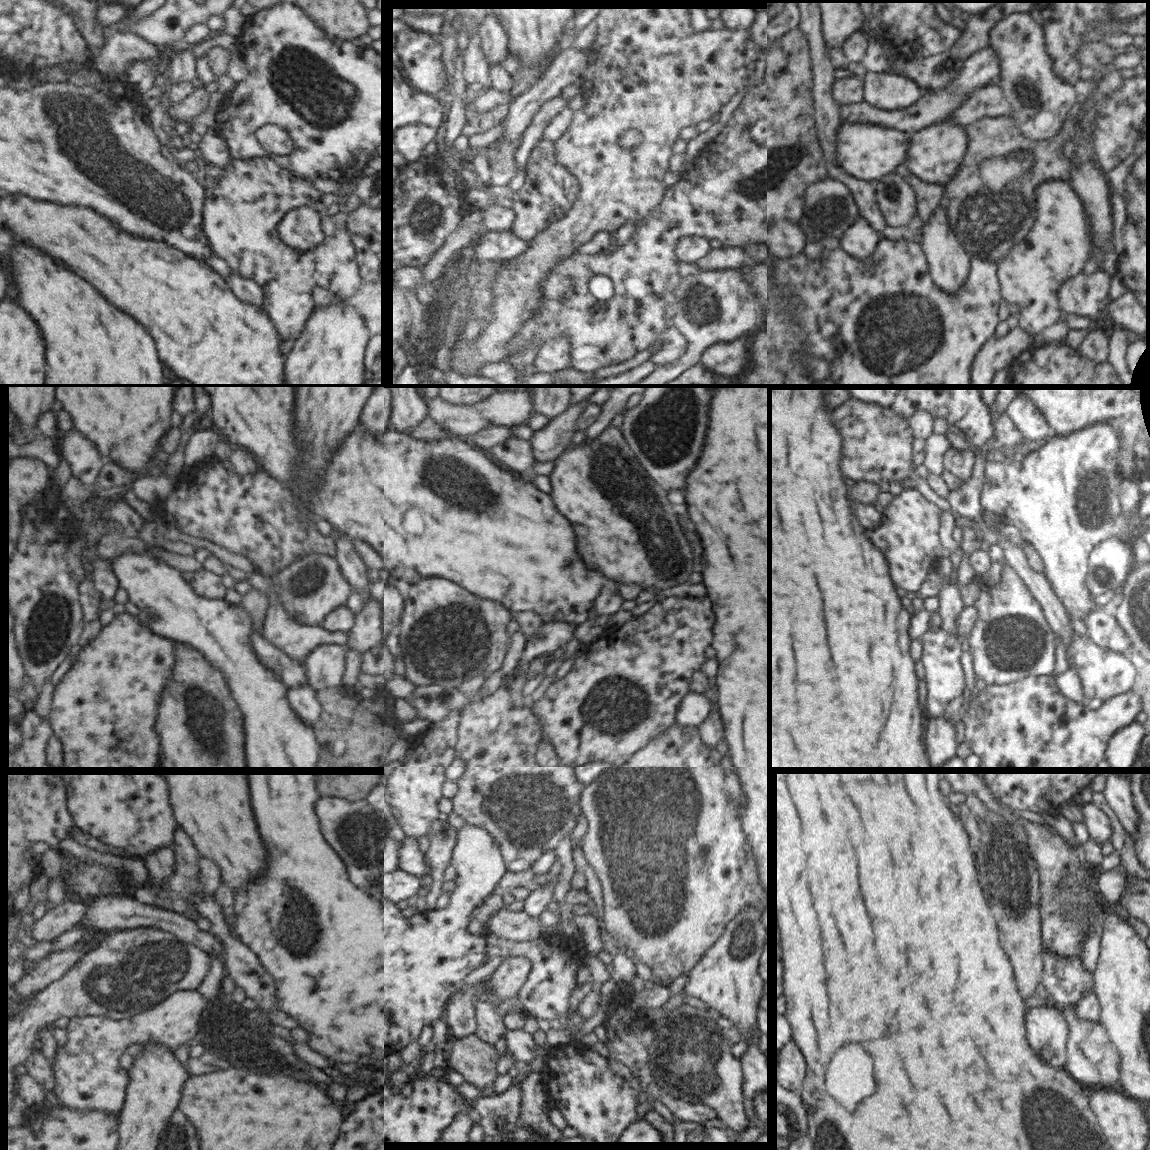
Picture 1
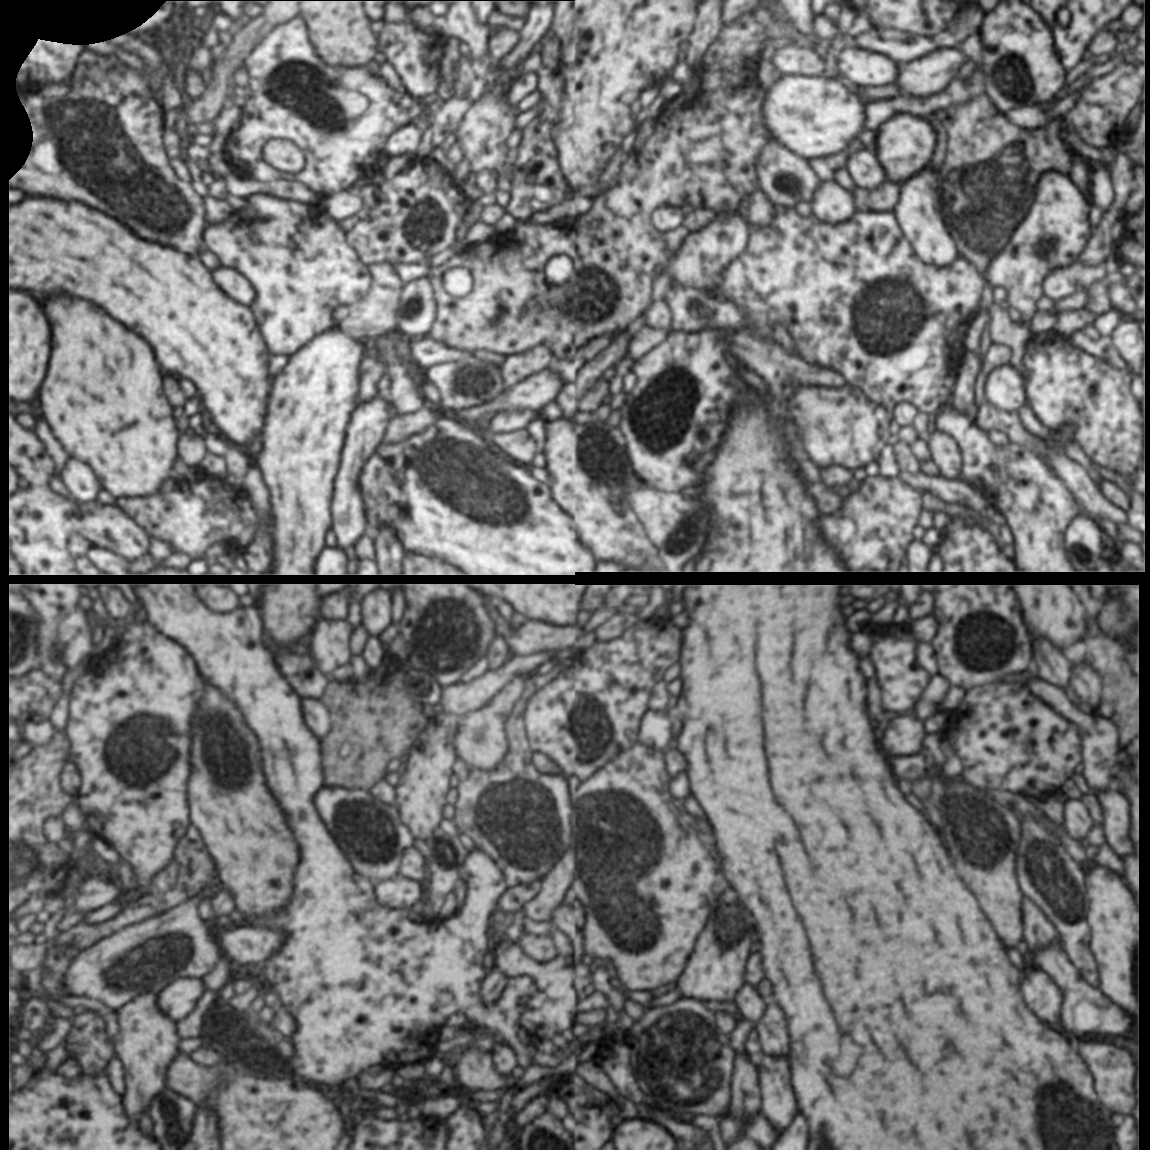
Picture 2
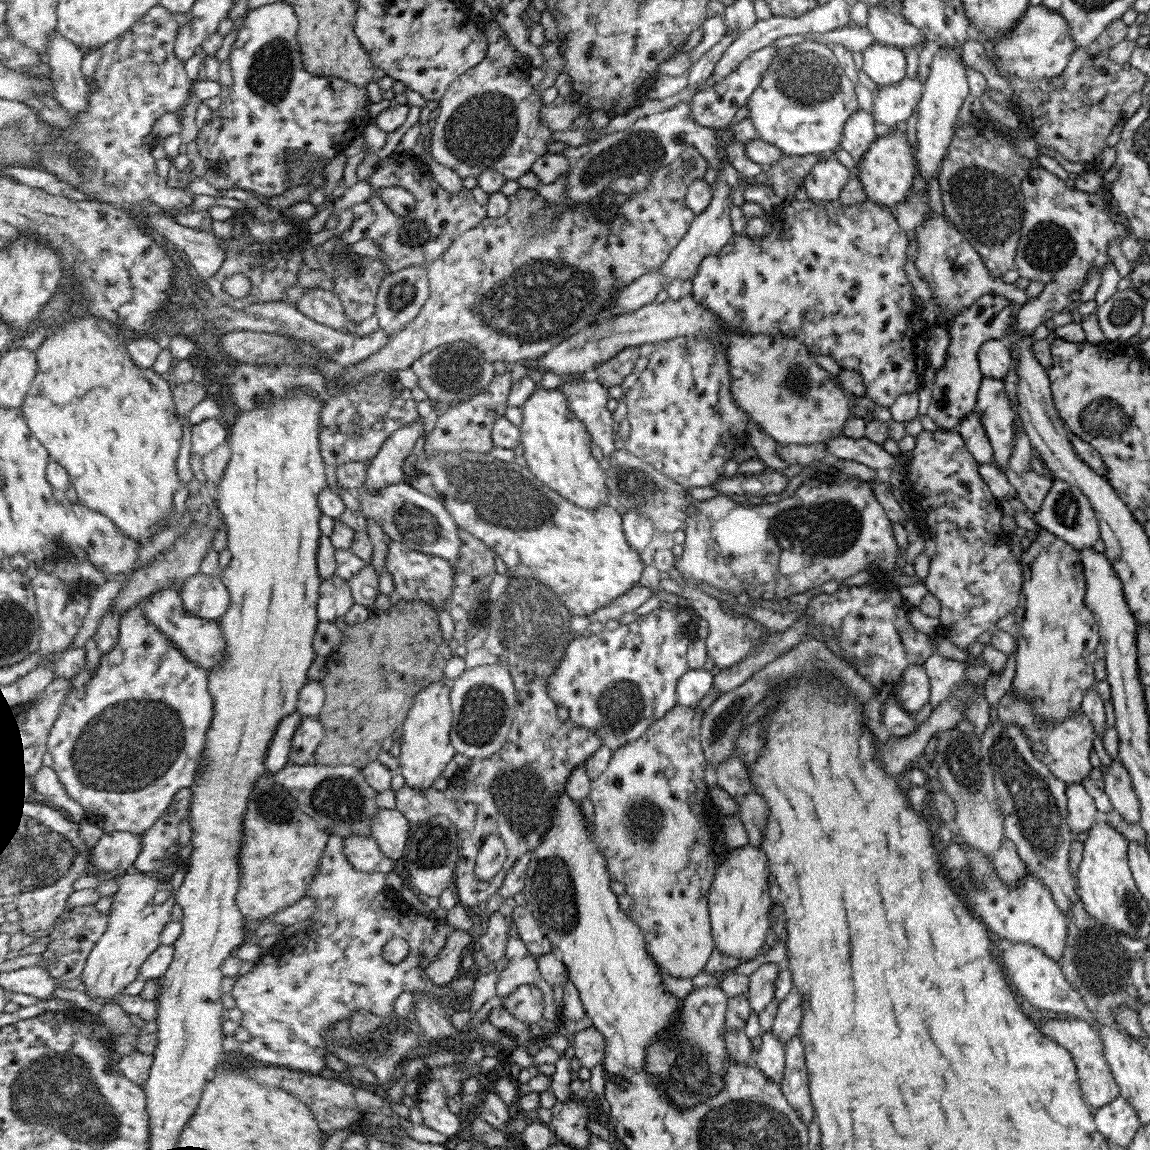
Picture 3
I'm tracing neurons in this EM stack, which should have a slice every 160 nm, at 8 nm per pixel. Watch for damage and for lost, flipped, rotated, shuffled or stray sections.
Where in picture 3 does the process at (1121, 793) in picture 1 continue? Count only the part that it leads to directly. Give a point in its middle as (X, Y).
(1140, 862)

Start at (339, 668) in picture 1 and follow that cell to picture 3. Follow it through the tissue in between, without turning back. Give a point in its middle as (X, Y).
(337, 597)

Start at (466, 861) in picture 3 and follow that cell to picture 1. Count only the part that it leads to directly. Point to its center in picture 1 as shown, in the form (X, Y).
(532, 802)

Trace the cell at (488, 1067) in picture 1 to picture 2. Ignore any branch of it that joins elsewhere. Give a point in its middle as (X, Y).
(476, 1068)

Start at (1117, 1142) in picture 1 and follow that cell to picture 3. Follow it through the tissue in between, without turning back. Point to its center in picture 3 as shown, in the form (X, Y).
(1096, 1082)

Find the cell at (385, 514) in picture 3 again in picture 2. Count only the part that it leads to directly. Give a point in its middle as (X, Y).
(534, 637)

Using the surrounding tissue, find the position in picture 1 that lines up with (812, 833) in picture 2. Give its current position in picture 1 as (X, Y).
(852, 827)

